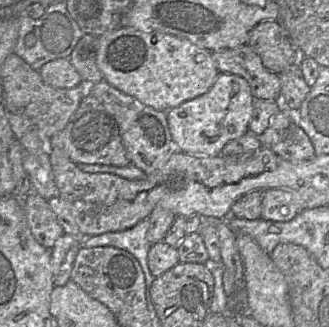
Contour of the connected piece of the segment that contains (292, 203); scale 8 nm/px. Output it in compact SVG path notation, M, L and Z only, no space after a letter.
M267 189L262 191L261 219L287 222L301 212L299 197L290 190Z

